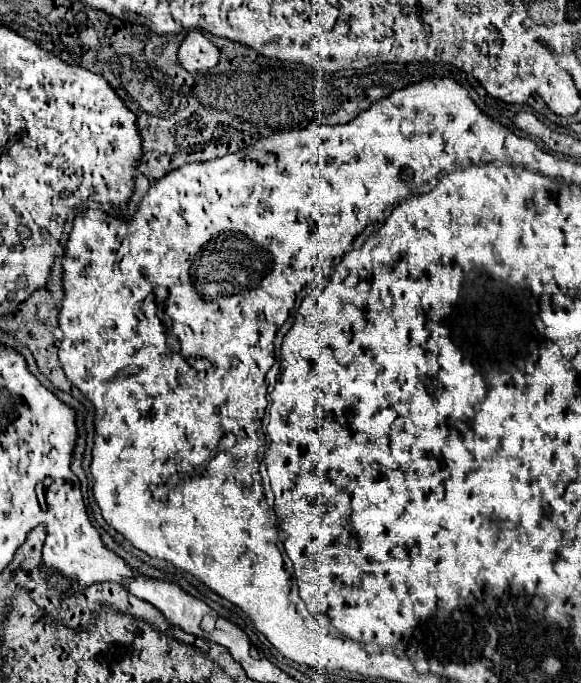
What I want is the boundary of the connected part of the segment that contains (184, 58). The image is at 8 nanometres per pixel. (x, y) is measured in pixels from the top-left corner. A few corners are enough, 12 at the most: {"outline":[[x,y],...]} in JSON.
{"outline":[[191,30],[179,48],[189,72],[217,66],[219,50]]}

